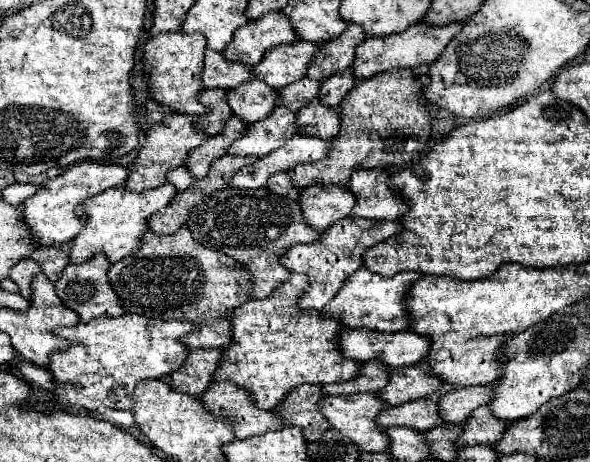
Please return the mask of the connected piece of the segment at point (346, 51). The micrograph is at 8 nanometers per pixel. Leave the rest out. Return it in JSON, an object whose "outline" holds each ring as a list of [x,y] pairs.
{"outline":[[[349,25],[339,37],[333,37],[331,41],[323,43],[321,49],[317,49],[317,57],[313,57],[313,65],[309,65],[307,77],[323,81],[333,73],[351,67],[355,59],[355,47],[361,41],[365,41],[363,29],[359,25]]]}

